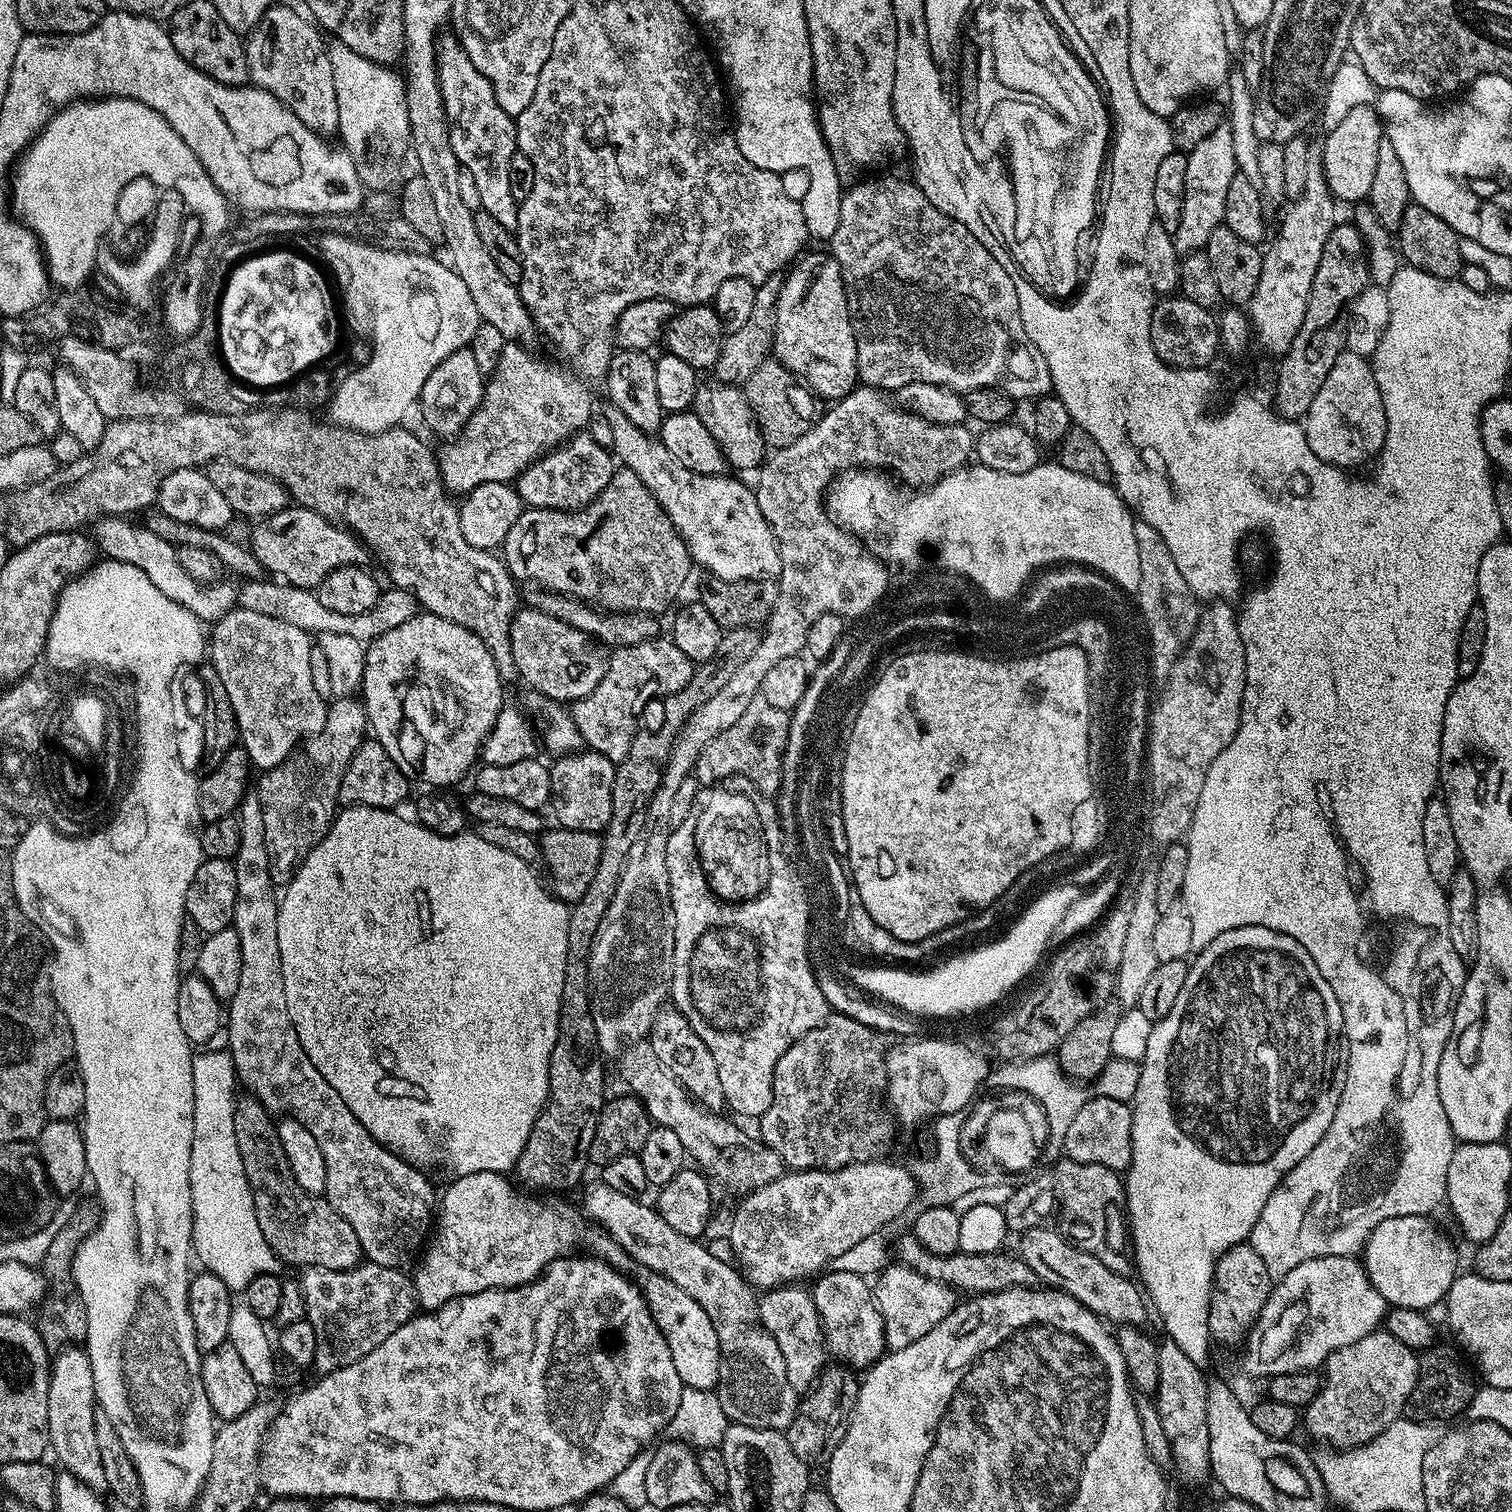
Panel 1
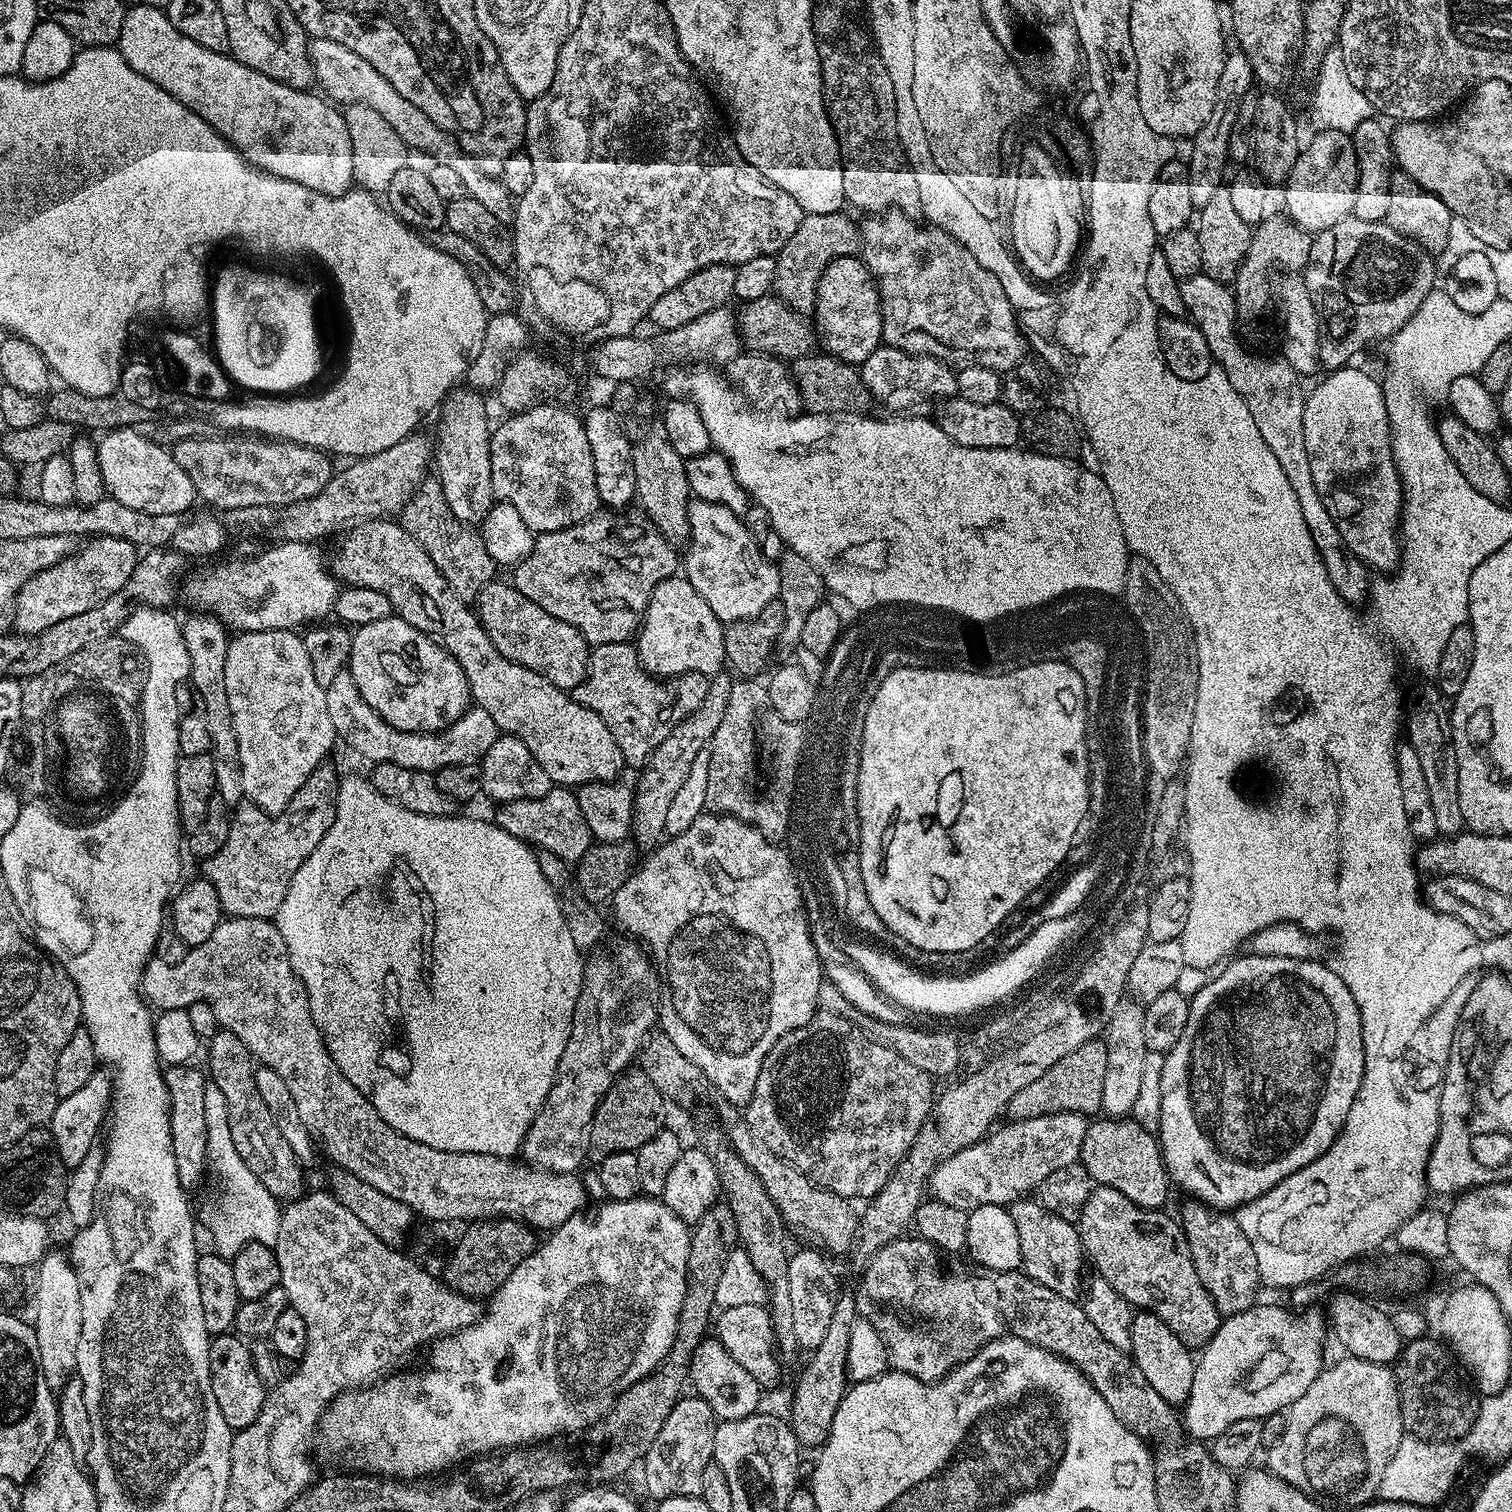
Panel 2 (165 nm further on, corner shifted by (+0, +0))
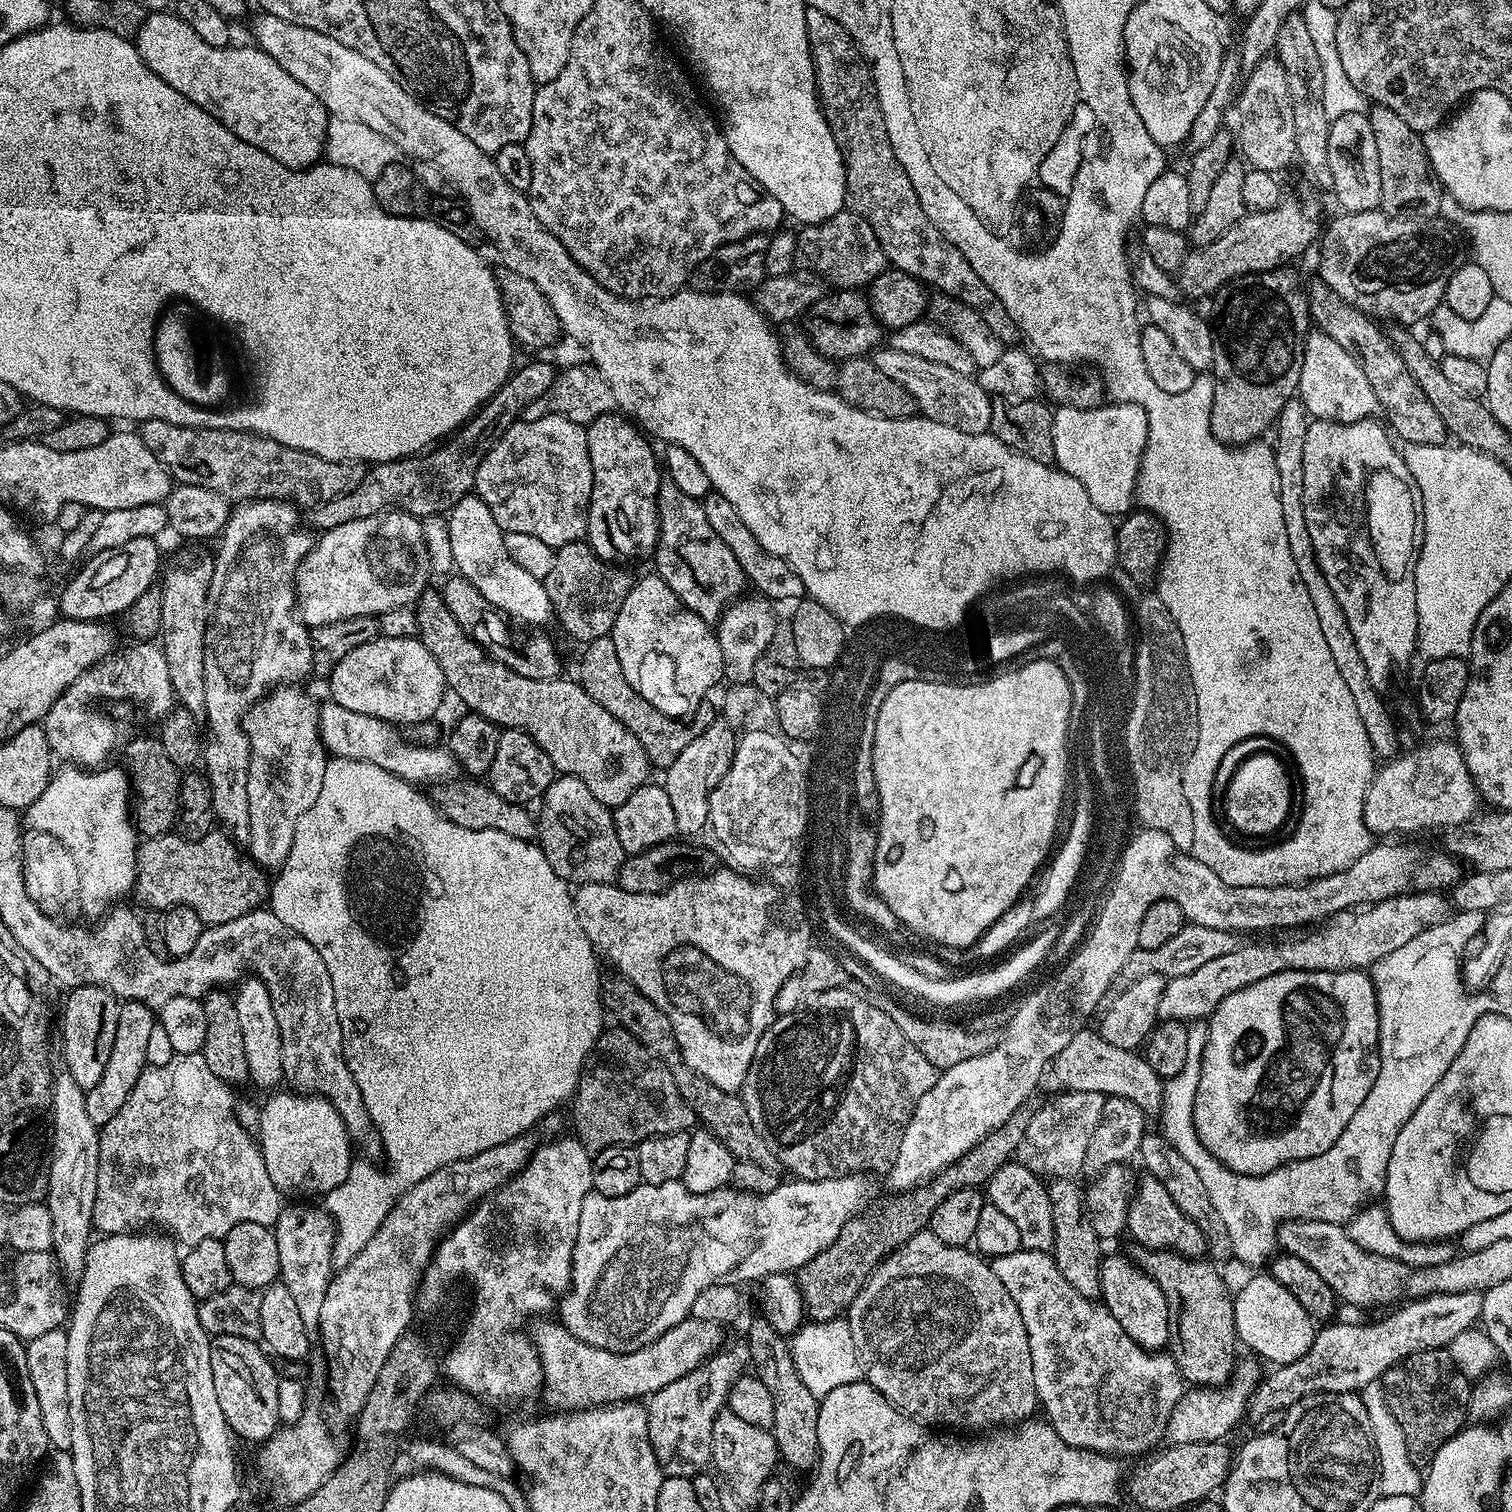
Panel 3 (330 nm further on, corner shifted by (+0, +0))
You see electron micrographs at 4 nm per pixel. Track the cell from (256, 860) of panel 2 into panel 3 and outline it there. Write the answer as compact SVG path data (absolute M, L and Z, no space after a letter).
M213 830L208 832L202 838L197 840L185 840L183 836L179 834L169 834L166 836L154 836L145 839L143 843L137 847L136 850L136 887L134 889L135 895L140 895L142 899L148 903L147 907L152 910L167 910L169 908L176 908L178 905L190 906L190 910L194 910L194 914L198 914L198 918L202 918L202 922L206 926L213 924L221 924L222 922L234 922L238 918L242 918L242 914L247 912L253 912L254 909L261 907L269 899L270 896L270 880L257 865L251 862L242 861L236 857L236 847L238 847L237 841L233 839L227 831Z

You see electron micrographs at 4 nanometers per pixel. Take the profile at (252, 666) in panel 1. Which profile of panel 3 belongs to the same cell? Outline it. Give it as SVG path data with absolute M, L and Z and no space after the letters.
M296 684L273 688L268 695L258 700L244 715L244 733L250 742L250 770L246 782L246 794L250 794L250 826L246 847L251 863L261 869L279 870L288 861L294 846L294 830L298 818L314 806L318 794L322 794L322 778L326 778L326 766L330 756L320 740L320 709Z

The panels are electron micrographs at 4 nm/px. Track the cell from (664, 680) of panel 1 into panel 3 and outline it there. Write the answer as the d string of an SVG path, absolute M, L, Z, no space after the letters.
M611 635L589 640L583 648L579 684L586 690L586 694L590 694L590 698L594 698L594 702L598 702L598 706L602 706L602 710L610 710L610 714L614 714L614 718L618 718L618 722L622 722L622 726L626 726L626 730L630 730L630 734L634 734L634 738L642 742L642 750L646 750L646 758L653 769L668 769L678 759L678 754L682 754L682 750L690 746L695 736L702 734L702 730L706 730L710 722L717 720L717 709L715 712L708 702L699 704L687 722L662 714L662 710L650 706L650 702L646 702L646 698L642 698L642 694L638 694L638 690L634 690L634 686L626 682L626 674L622 674L622 662L618 662L618 650L614 650Z

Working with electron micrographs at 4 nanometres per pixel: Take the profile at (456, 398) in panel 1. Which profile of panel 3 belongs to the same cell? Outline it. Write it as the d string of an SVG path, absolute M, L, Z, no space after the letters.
M475 494L464 496L449 509L446 519L450 530L453 567L477 587L478 594L482 594L486 602L490 602L505 617L536 624L532 626L544 626L547 620L553 619L544 581L522 570L522 566L518 566L518 562L506 554L505 533L498 522L494 522L494 514L490 514L490 506L486 506L486 502Z

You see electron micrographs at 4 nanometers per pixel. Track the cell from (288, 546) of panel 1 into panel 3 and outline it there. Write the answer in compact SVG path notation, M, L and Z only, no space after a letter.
M432 591L420 595L415 609L418 638L438 662L447 691L451 695L453 692L467 711L477 712L501 729L517 728L530 734L542 746L557 773L586 782L590 794L613 810L622 806L634 790L649 783L650 765L642 742L610 710L602 710L579 682L565 678L535 680L510 670L510 666L498 662L468 637L454 614L446 610L443 595Z

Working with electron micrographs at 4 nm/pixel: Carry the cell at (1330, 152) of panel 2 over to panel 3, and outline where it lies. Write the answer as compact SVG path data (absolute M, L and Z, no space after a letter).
M1285 199L1274 210L1248 212L1222 238L1189 251L1178 273L1181 293L1188 296L1208 296L1220 291L1224 285L1239 276L1250 276L1257 272L1271 272L1287 265L1287 260L1300 256L1318 240L1318 228L1312 216L1300 204Z

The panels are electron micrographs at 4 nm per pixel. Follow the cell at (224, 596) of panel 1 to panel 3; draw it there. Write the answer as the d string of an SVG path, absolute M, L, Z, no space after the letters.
M389 510L370 518L358 518L354 522L346 522L346 526L334 526L334 530L323 533L308 551L308 557L296 571L298 615L309 629L326 622L338 622L342 618L379 617L386 610L415 605L429 587L428 576L432 575L432 557L426 554L426 540L422 538L422 526L417 517L409 512Z

